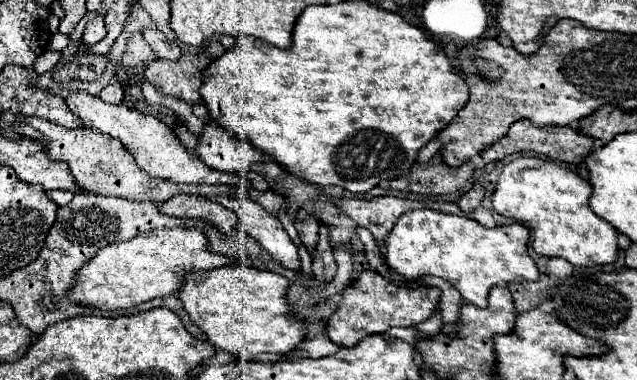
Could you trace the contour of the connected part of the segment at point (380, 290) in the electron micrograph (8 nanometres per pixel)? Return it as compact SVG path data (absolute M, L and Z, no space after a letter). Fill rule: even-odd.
M364 270L360 278L354 280L354 284L342 292L340 308L328 318L326 332L334 344L352 348L368 334L384 334L388 328L394 326L416 326L428 320L438 310L438 302L440 302L438 298L440 298L438 288L430 290L426 286L420 286L408 290L388 282L374 270Z

